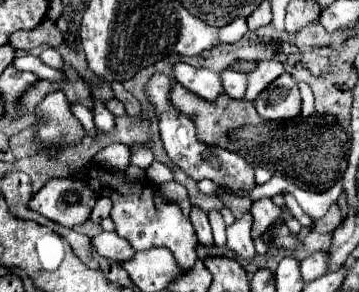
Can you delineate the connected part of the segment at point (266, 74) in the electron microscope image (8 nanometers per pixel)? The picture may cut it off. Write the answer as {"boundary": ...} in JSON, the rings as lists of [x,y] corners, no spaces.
{"boundary":[[[258,61],[256,69],[248,73],[248,89],[246,89],[246,99],[252,101],[256,95],[278,75],[284,73],[284,65],[280,61]]]}

